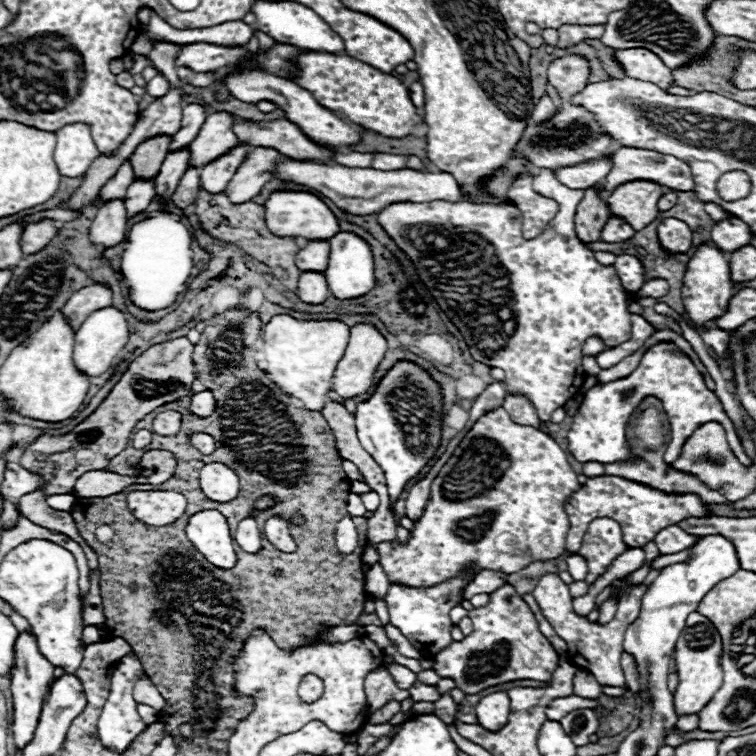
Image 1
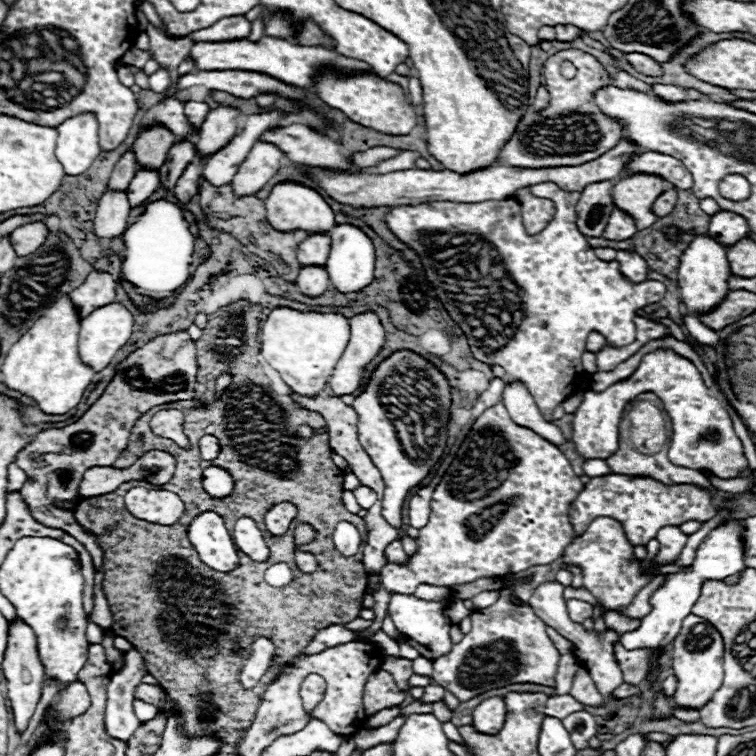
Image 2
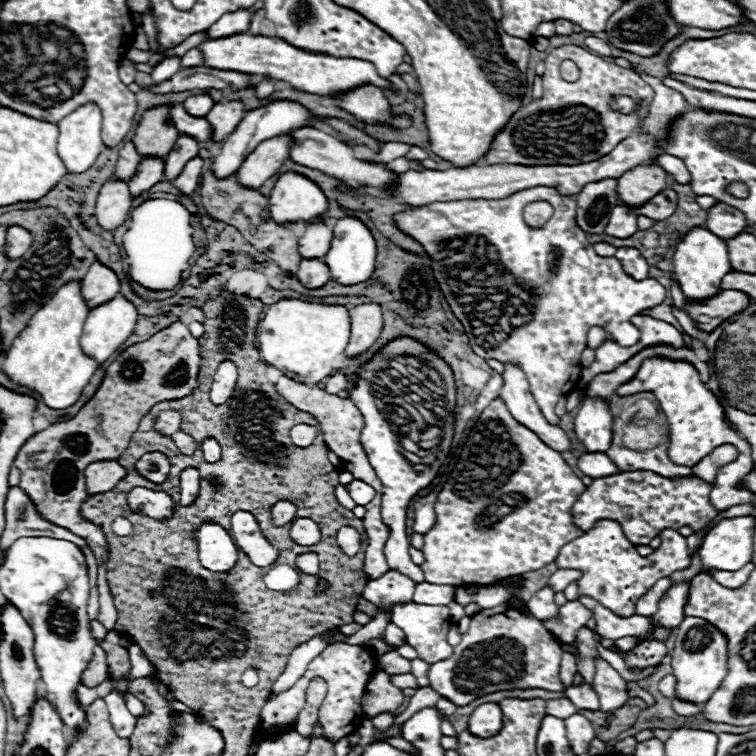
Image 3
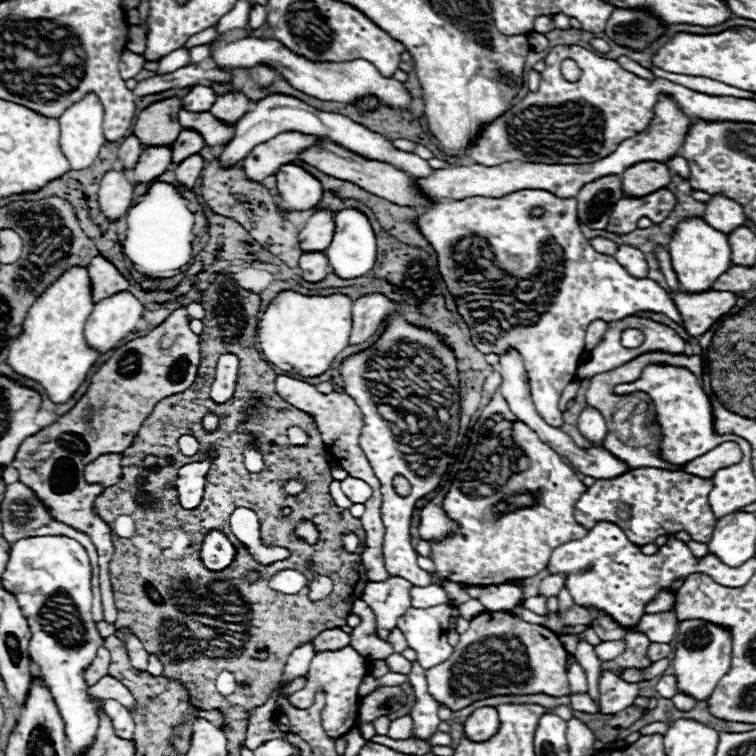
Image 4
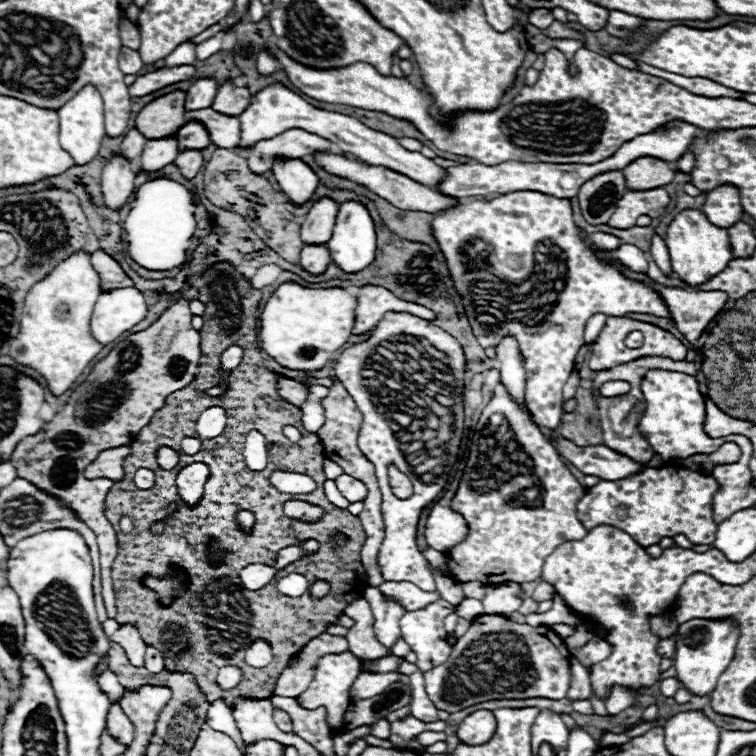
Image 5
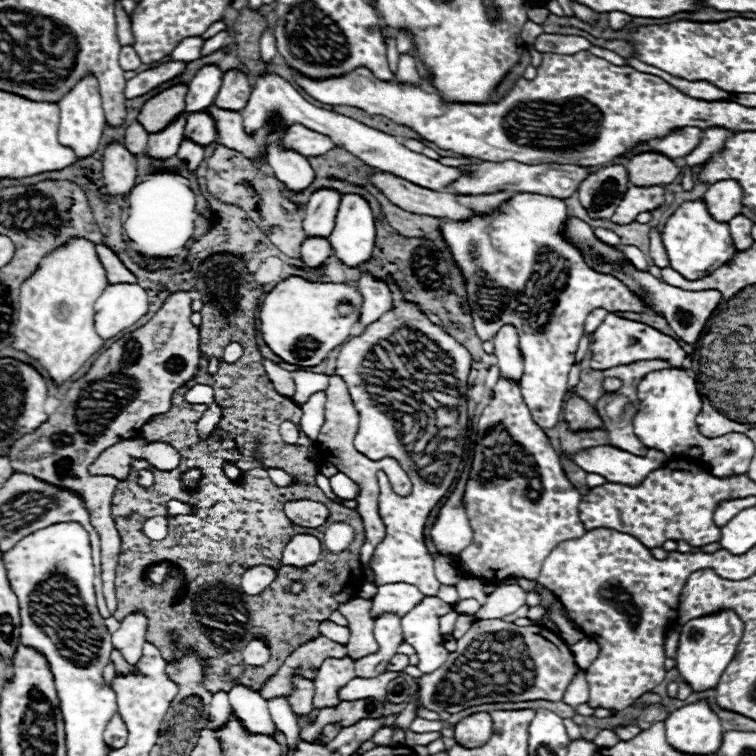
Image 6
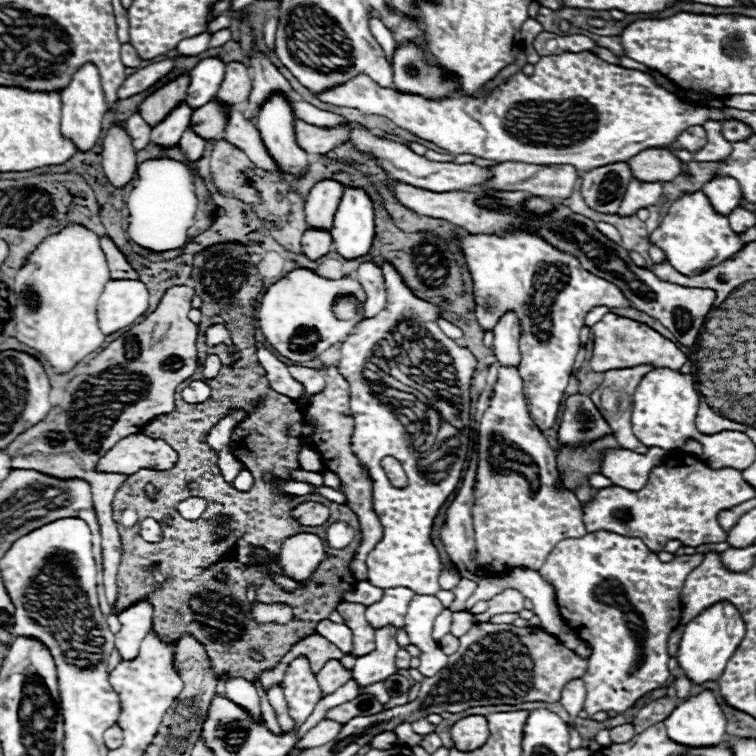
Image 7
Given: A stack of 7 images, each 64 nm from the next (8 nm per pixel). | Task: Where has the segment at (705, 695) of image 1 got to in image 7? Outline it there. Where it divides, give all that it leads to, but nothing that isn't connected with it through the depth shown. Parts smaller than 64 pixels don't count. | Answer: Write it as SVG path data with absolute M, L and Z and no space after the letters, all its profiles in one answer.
M716 602L710 610L700 612L692 622L686 624L676 654L678 664L692 682L702 684L706 680L718 680L726 668L726 662L742 642L744 634L746 624L742 622L740 612L730 602Z

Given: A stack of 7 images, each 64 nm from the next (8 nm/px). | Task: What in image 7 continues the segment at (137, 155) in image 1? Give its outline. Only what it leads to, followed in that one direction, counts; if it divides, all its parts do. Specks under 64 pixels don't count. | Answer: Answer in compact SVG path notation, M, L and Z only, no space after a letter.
M180 74L174 80L166 82L162 88L152 92L142 104L140 104L140 114L142 118L150 124L156 126L162 122L172 108L176 108L184 98L188 90L188 74Z

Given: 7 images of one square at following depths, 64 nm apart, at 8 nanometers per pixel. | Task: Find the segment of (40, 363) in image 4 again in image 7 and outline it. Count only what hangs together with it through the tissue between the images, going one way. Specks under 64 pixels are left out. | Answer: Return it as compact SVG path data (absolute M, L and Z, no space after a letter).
M66 224L58 234L52 234L40 242L40 246L30 254L28 262L18 270L14 278L14 292L16 292L16 338L20 342L26 342L34 350L38 350L58 372L68 372L80 362L84 356L88 356L92 350L100 348L104 342L104 334L98 326L96 316L96 304L98 298L110 280L110 270L106 256L100 248L100 238L90 228L82 224Z

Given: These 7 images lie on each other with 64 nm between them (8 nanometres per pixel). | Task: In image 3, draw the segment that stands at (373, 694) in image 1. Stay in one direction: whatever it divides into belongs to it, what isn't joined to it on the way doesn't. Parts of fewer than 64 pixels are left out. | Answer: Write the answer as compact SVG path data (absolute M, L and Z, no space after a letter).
M378 672L370 678L370 682L366 686L362 710L364 710L366 718L374 718L382 712L394 712L402 702L404 702L402 690L392 686L386 672Z

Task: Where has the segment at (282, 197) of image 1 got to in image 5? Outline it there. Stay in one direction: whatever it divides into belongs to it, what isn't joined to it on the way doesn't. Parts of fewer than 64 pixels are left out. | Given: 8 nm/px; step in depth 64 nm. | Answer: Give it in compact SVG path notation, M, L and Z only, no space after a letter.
M276 158L276 162L272 164L272 174L282 192L294 204L304 204L306 200L310 200L318 186L318 176L300 158Z

